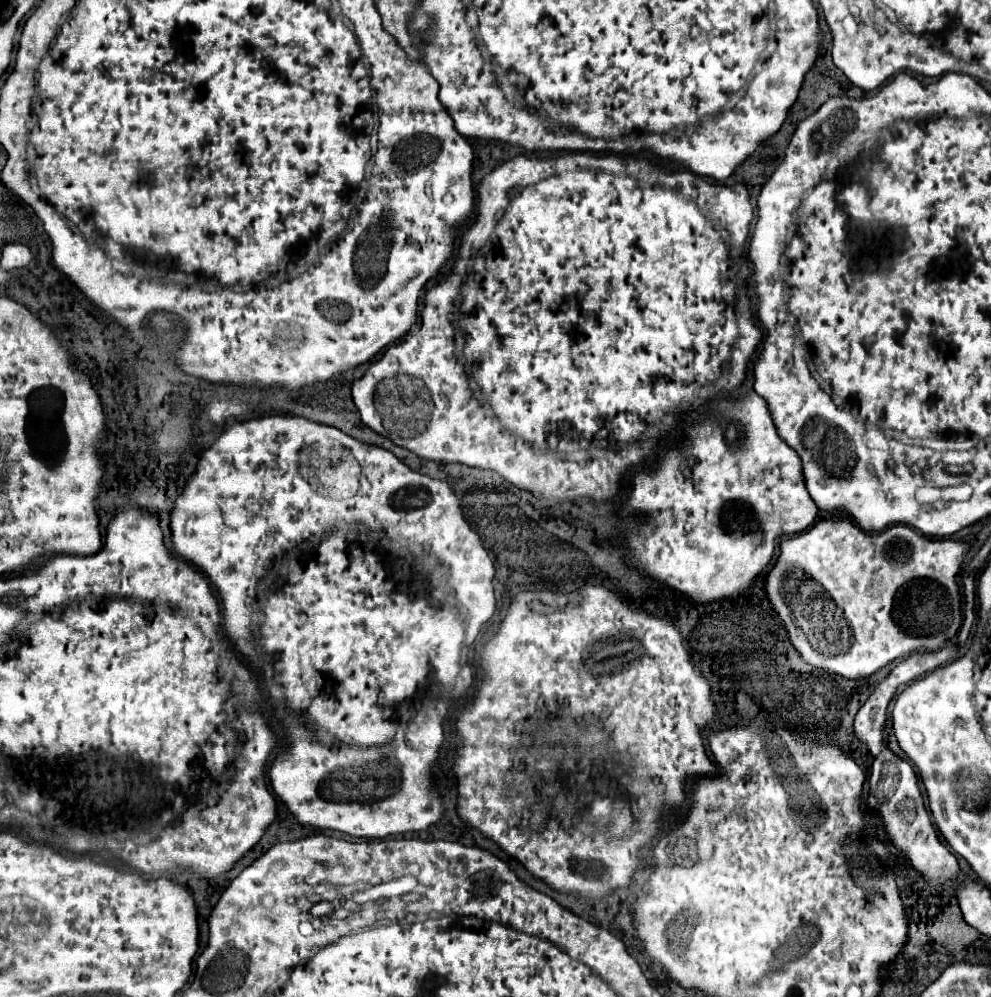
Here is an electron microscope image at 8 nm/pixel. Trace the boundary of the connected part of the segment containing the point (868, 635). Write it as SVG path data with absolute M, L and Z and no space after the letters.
M820 520L810 530L782 540L780 558L778 558L776 566L770 570L770 574L766 576L766 594L768 594L768 600L772 602L774 610L780 614L782 622L786 624L788 636L794 644L794 648L798 648L802 658L810 660L810 664L814 664L814 666L826 668L826 670L840 674L844 678L866 678L866 676L874 674L876 670L880 670L882 666L886 666L888 662L896 660L898 656L904 656L904 654L910 654L916 650L938 650L944 644L948 644L952 638L956 638L958 628L962 626L962 598L958 592L956 574L960 570L966 550L968 550L968 544L964 544L964 542L930 538L906 524L894 524L882 532L868 534L868 532L862 532L850 520Z

